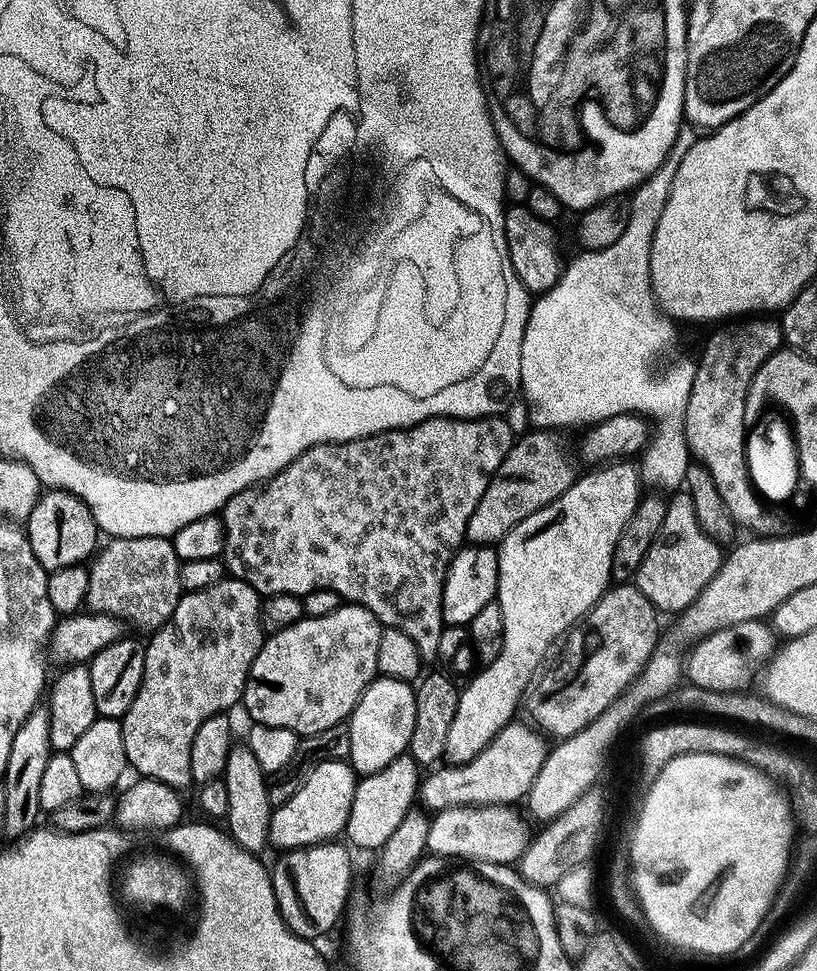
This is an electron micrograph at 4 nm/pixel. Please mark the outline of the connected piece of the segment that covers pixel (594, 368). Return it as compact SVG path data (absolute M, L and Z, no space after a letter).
M681 127L680 133L674 138L674 146L670 146L670 150L666 154L662 166L658 166L658 170L654 170L654 174L650 174L631 193L629 222L621 238L618 239L618 242L614 242L612 246L607 246L606 249L600 249L597 252L581 251L581 256L576 256L573 260L571 257L571 259L567 261L564 273L560 276L560 281L548 292L539 293L539 295L535 297L534 303L531 305L528 313L526 330L522 338L520 392L528 405L528 419L531 427L536 430L565 430L564 428L572 428L575 424L591 426L597 423L596 392L600 392L600 408L604 416L617 416L618 414L634 412L654 422L654 431L651 433L650 439L638 460L641 481L643 481L647 487L649 484L649 486L652 487L649 489L652 490L664 490L660 488L672 488L671 490L679 489L681 485L683 485L684 475L690 463L690 453L688 451L688 443L686 442L686 434L684 433L684 411L690 402L690 390L694 386L696 364L692 362L690 362L690 364L676 364L665 376L652 376L652 359L654 359L663 348L671 346L672 339L675 338L676 332L672 329L672 327L674 327L673 321L669 319L669 317L663 315L659 307L654 306L652 279L650 278L650 254L652 253L652 243L654 242L654 230L658 226L658 218L662 218L662 210L666 210L666 202L670 198L670 186L674 182L674 174L678 174L678 166L682 166L682 158L686 158L686 150L690 150L690 146L694 146L697 139L698 132L695 127Z

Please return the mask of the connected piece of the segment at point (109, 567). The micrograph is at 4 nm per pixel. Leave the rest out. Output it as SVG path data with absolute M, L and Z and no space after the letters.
M121 536L107 542L105 548L103 545L95 553L88 568L87 611L115 616L125 625L133 624L136 628L159 630L170 614L174 614L186 591L180 577L182 562L171 539L167 536Z

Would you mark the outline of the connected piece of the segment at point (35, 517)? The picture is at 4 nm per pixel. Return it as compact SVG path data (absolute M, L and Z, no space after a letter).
M61 488L41 491L34 510L30 510L28 515L26 531L34 558L38 558L49 573L66 566L84 564L98 548L98 529L94 514L90 514L90 506L74 493L64 492Z

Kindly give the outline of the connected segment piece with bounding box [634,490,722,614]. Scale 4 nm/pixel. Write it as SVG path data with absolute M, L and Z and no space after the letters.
M677 491L673 496L676 497L668 500L662 530L658 530L654 546L650 546L646 558L642 558L642 566L638 566L634 577L636 588L642 590L642 594L646 594L653 606L664 614L679 614L690 606L714 578L722 561L721 545L711 540L702 526L698 526L698 514L694 514L694 502L687 491Z

